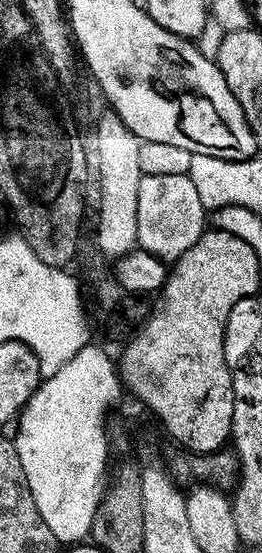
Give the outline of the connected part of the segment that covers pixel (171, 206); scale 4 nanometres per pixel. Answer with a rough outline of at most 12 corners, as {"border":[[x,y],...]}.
{"border":[[142,173],[137,246],[166,264],[207,229],[188,174]]}

